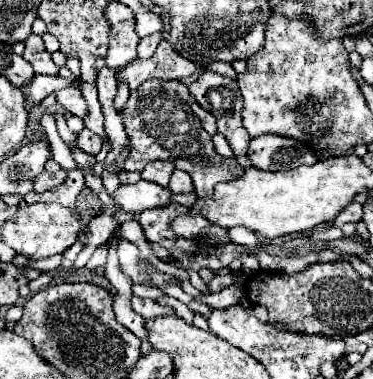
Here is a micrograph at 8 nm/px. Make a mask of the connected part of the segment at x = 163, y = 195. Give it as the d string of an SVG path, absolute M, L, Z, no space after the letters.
M141 179L135 185L121 185L113 197L119 203L119 207L127 213L139 215L145 209L159 209L171 203L171 191L167 187L155 185L151 181Z

